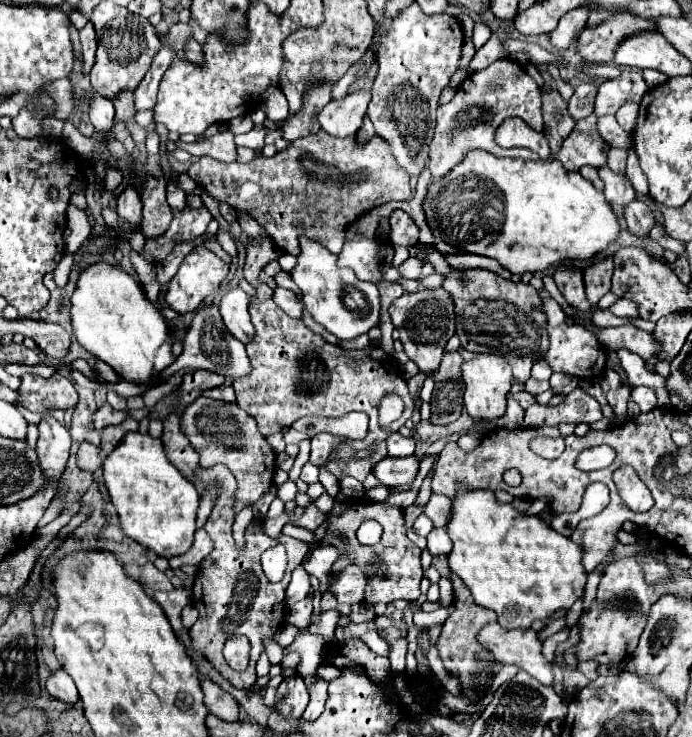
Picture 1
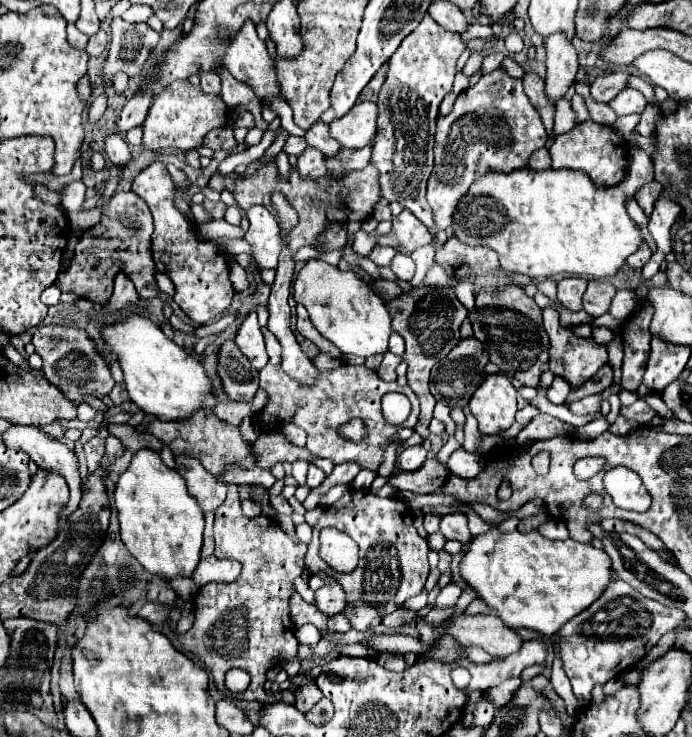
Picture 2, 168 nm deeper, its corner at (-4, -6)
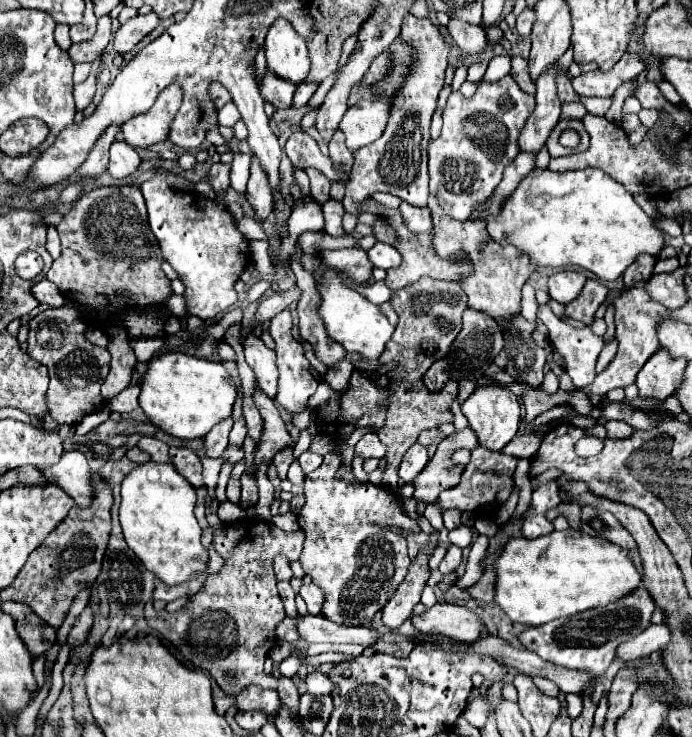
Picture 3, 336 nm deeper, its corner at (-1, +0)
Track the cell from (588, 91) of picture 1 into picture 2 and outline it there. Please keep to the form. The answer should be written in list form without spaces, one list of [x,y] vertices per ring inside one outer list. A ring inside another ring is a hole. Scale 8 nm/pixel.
[[[616,71],[616,73],[610,73],[610,75],[596,77],[594,83],[590,85],[590,95],[598,103],[608,103],[610,99],[614,99],[614,95],[618,91],[628,87],[628,75],[630,75],[628,71]]]

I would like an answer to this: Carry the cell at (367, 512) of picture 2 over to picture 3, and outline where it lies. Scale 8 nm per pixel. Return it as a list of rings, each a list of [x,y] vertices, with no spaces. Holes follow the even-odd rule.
[[[327,453],[323,457],[323,463],[319,469],[305,475],[305,505],[301,507],[297,519],[299,527],[305,533],[305,547],[301,553],[301,565],[305,575],[313,579],[315,585],[323,589],[323,609],[321,615],[325,615],[329,621],[339,625],[355,625],[355,627],[367,627],[369,621],[377,611],[381,611],[387,601],[393,597],[395,589],[401,585],[401,581],[407,575],[409,569],[409,555],[407,555],[407,541],[403,535],[391,533],[385,529],[385,525],[399,525],[409,531],[419,531],[417,521],[407,517],[401,511],[397,495],[381,485],[361,483],[351,471],[345,475],[337,475],[339,467],[343,465],[341,453]]]

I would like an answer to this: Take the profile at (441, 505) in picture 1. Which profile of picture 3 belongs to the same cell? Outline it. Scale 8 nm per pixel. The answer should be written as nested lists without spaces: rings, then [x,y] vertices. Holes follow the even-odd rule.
[[[447,509],[447,511],[443,513],[443,521],[445,521],[445,527],[447,527],[447,529],[459,527],[459,525],[461,525],[461,511],[457,511],[457,509]]]

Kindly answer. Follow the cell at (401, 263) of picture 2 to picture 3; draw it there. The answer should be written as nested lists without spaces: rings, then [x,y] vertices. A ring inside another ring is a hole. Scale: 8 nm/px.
[[[379,241],[367,251],[367,257],[379,269],[393,269],[393,267],[397,267],[401,263],[399,251],[393,245],[379,243]]]

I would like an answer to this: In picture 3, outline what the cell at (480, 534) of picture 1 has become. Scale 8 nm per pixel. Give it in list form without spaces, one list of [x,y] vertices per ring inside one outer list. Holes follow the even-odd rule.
[[[575,529],[553,531],[539,539],[513,537],[497,559],[495,603],[513,619],[525,625],[543,625],[559,617],[571,617],[599,605],[609,605],[641,583],[629,551],[603,539],[589,537]]]

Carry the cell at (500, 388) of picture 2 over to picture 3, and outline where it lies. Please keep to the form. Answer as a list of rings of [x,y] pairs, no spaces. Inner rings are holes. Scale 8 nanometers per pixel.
[[[479,385],[471,397],[461,405],[463,415],[469,421],[469,427],[475,431],[479,445],[491,451],[501,451],[515,435],[519,429],[519,401],[517,395],[513,395],[507,387],[501,385]]]

